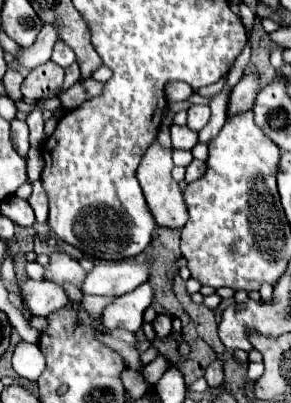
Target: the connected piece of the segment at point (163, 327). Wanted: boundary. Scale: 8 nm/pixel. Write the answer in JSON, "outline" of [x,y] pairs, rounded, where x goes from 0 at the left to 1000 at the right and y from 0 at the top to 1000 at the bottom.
{"outline":[[[546,779],[546,784],[526,794],[526,809],[533,809],[540,834],[574,834],[574,829],[588,824],[588,789],[567,784],[567,779]]]}

